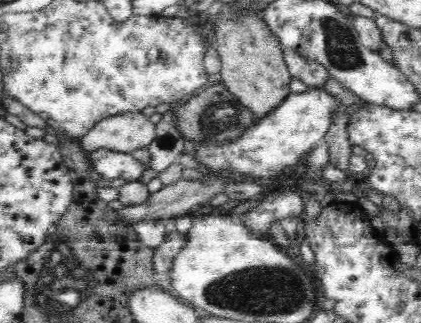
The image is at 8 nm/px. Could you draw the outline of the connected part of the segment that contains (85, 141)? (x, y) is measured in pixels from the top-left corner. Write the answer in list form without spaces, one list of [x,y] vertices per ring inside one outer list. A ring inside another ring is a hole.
[[[125,112],[107,118],[80,136],[80,147],[86,154],[97,148],[132,152],[146,148],[156,140],[156,123],[140,112]]]

